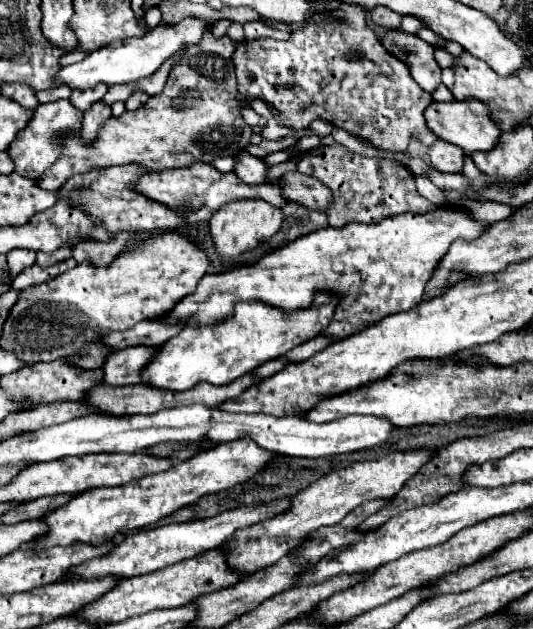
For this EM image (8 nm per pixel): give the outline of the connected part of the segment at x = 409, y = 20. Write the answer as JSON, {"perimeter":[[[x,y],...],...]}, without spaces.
{"perimeter":[[[403,16],[401,22],[402,30],[409,34],[416,34],[419,29],[426,27],[419,19],[410,16]]]}

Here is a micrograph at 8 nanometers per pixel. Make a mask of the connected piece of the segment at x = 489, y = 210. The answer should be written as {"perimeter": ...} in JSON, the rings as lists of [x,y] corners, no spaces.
{"perimeter":[[[464,197],[462,203],[464,203],[464,209],[468,209],[472,213],[472,217],[476,217],[478,221],[496,223],[496,221],[508,219],[514,213],[514,207],[502,205],[502,203],[484,203],[484,205],[480,205],[478,201],[472,201],[468,197]]]}

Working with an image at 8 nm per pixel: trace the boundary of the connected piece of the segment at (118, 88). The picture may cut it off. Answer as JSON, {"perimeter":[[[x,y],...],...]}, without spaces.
{"perimeter":[[[112,85],[104,95],[104,103],[112,105],[114,101],[126,101],[132,95],[132,91],[134,91],[134,85]]]}

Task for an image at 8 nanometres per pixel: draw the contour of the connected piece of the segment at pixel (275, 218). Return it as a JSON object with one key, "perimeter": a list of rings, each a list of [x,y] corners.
{"perimeter":[[[248,199],[248,201],[232,201],[228,203],[210,219],[210,231],[212,231],[212,239],[214,239],[214,245],[218,249],[220,255],[224,257],[236,257],[236,255],[242,255],[246,251],[252,251],[260,241],[266,241],[270,239],[282,225],[282,209],[274,207],[274,205],[268,205],[260,199]]]}

